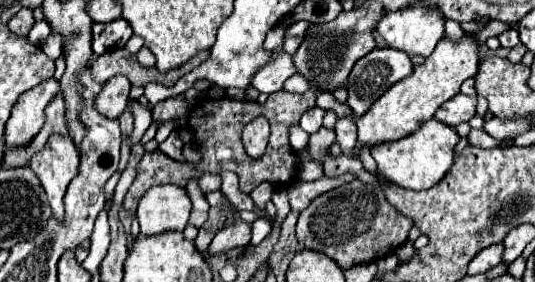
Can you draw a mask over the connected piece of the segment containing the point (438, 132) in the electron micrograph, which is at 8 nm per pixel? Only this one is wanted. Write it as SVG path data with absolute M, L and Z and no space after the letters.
M436 118L424 122L414 136L404 136L392 142L380 142L372 148L372 158L378 164L378 170L390 178L394 184L408 190L426 190L438 184L454 160L454 146L460 140L454 128L440 124Z

